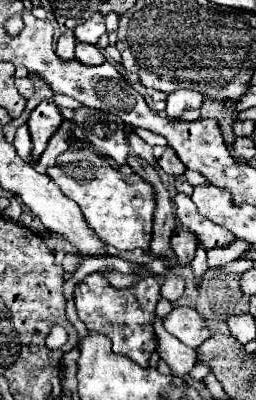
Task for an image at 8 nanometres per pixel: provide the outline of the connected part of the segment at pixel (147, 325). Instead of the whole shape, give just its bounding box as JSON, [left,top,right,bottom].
[75,272,159,368]

